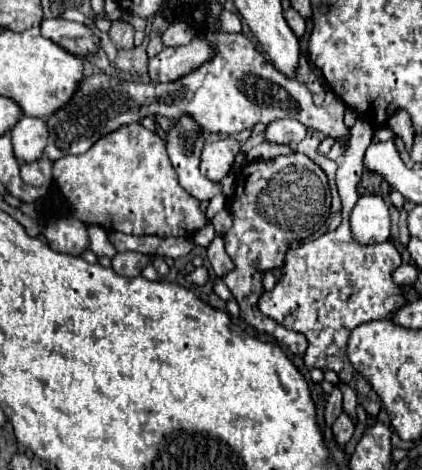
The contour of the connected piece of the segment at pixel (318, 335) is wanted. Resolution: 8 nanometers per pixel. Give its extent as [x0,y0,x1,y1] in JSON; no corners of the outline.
[259,119,405,417]

